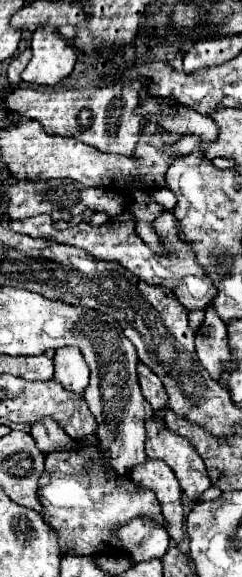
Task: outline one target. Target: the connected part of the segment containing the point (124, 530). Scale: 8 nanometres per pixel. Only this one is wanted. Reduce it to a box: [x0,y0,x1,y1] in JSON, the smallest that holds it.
[113,517,171,561]

